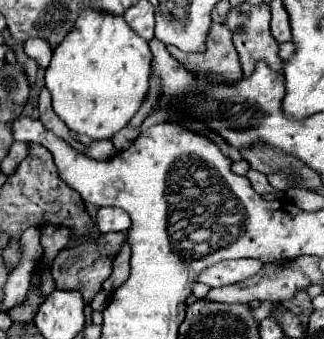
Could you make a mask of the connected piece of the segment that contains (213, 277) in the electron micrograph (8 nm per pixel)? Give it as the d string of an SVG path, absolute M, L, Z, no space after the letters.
M235 259L235 261L223 261L213 267L207 267L201 275L199 281L209 285L209 287L223 287L223 285L233 285L239 283L247 277L251 277L255 271L263 267L263 261L255 259Z

